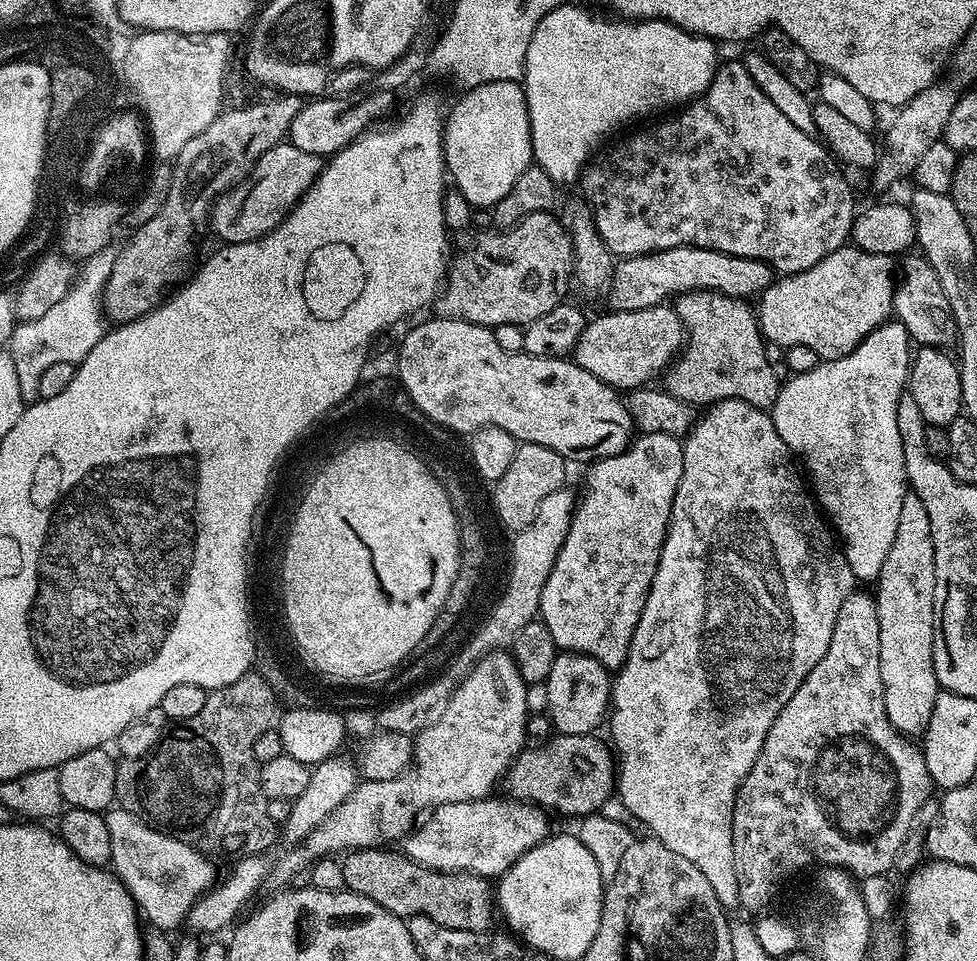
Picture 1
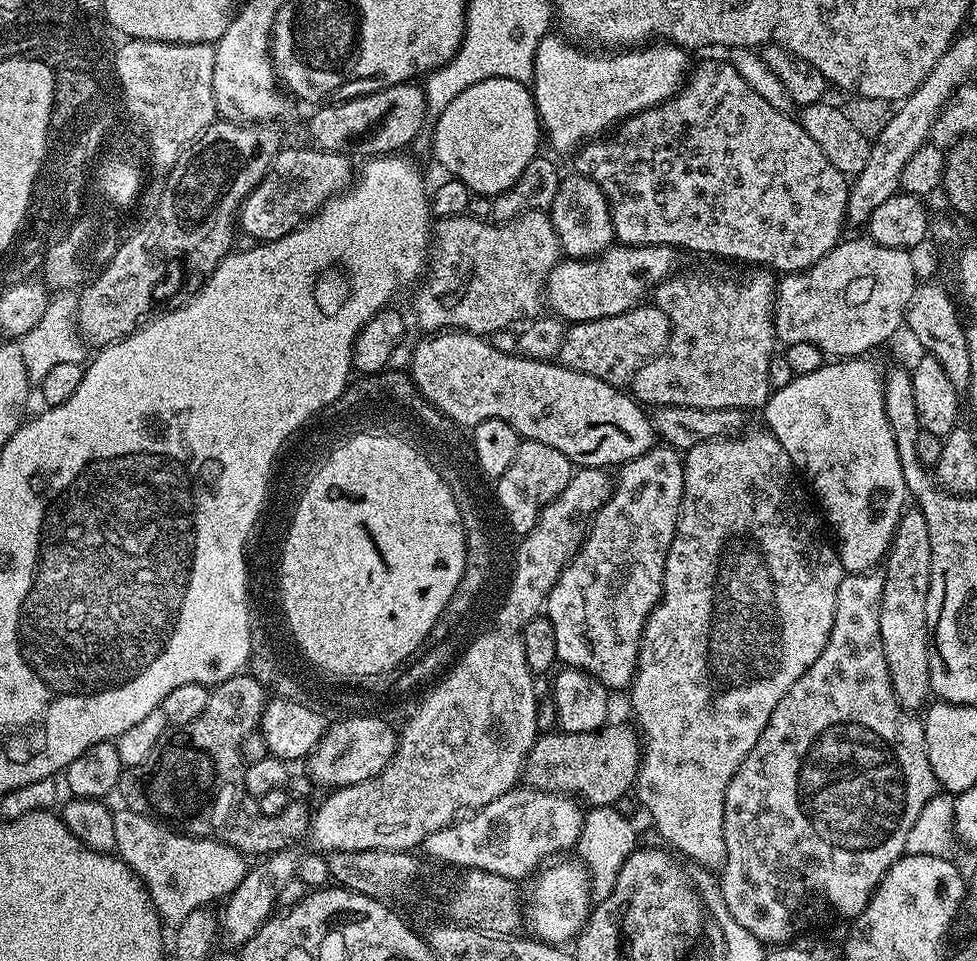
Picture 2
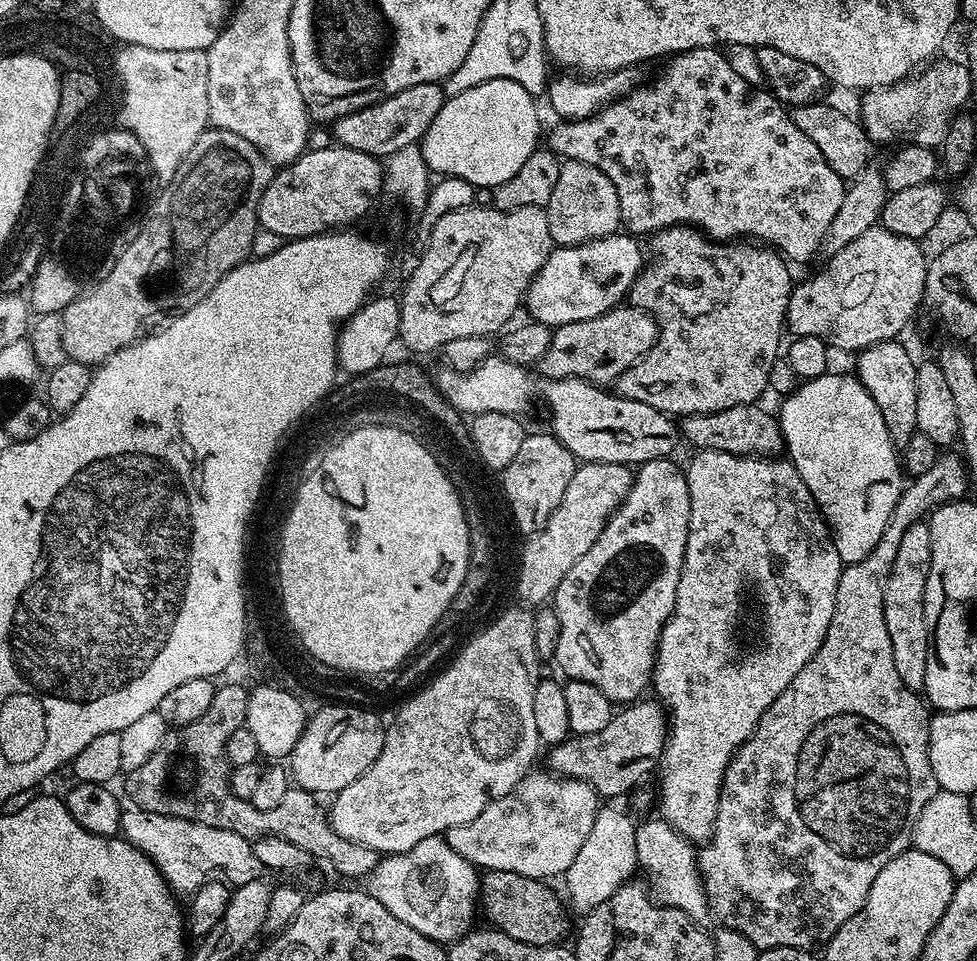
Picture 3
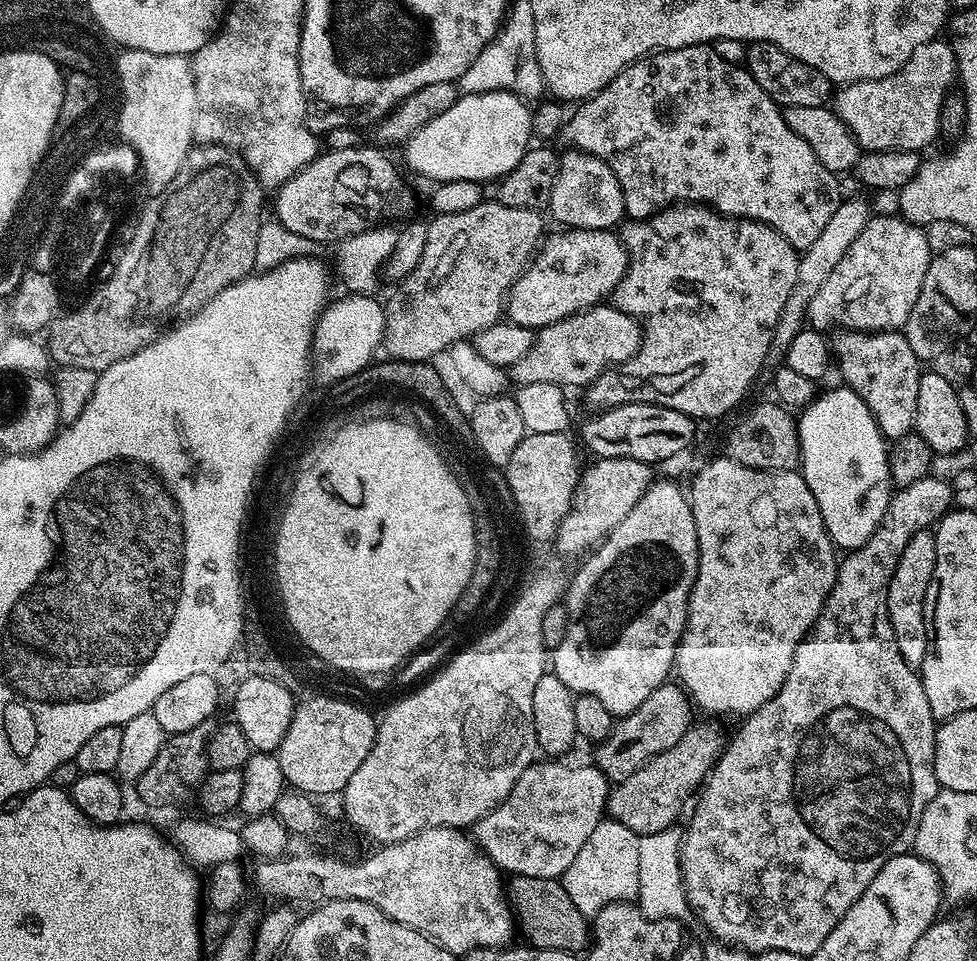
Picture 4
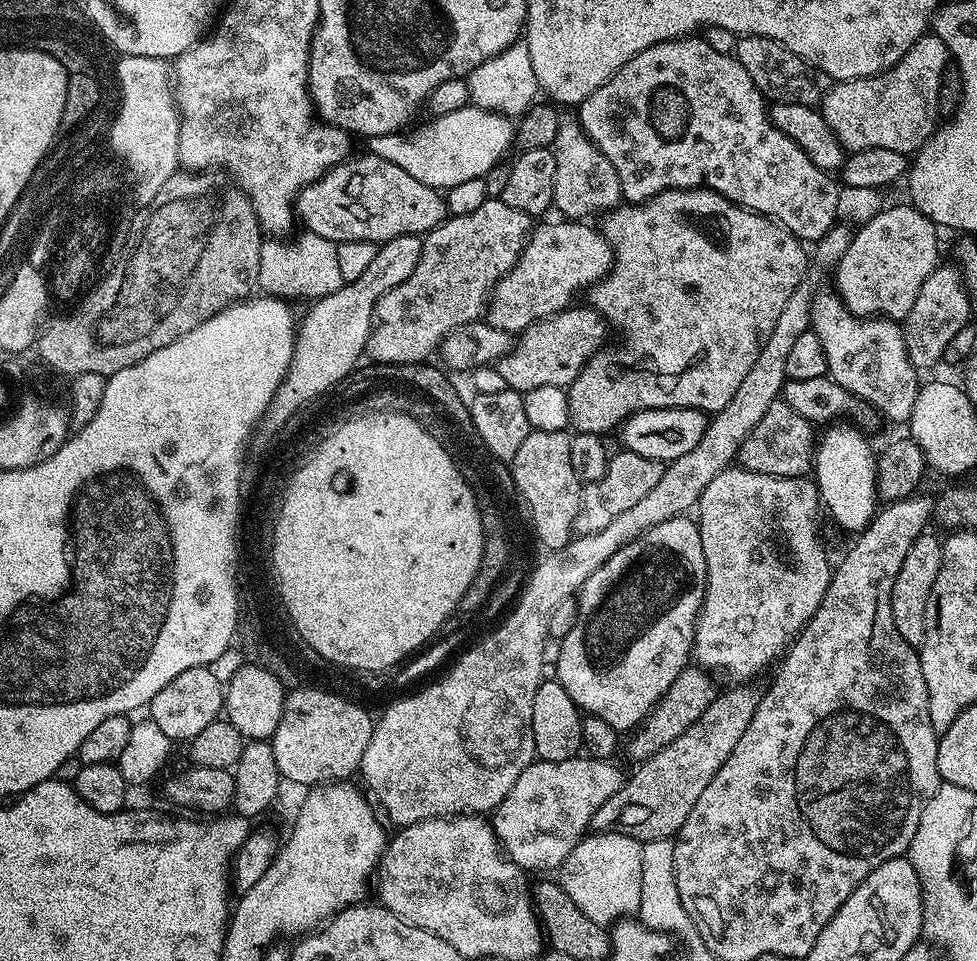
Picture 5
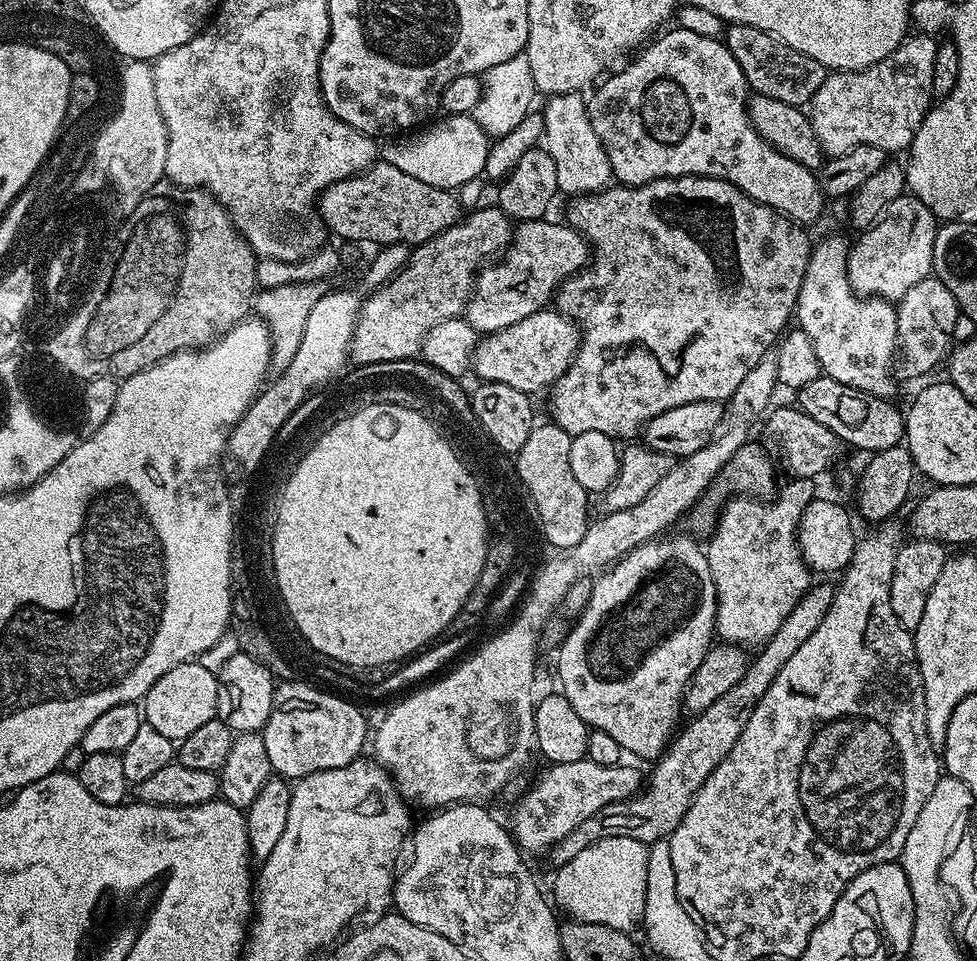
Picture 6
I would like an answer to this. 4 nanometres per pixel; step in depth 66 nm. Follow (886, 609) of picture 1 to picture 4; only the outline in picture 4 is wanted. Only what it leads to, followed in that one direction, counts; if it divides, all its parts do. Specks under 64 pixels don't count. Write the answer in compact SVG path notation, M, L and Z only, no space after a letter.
M935 531L919 532L906 542L906 550L902 550L902 558L898 558L898 566L894 566L894 574L888 583L886 606L890 614L890 626L894 626L894 638L898 638L898 650L902 650L902 658L911 668L919 669L926 658L926 590L930 586L930 578L934 574L934 558L936 557Z

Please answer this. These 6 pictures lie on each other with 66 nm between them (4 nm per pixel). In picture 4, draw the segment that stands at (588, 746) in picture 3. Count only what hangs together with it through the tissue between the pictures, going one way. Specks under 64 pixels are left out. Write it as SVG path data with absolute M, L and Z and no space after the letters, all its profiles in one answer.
M669 682L658 686L642 706L638 706L630 714L619 717L612 725L612 732L606 739L595 745L595 767L613 785L621 784L634 770L646 766L650 758L670 750L670 746L678 746L678 738L686 734L686 730L693 723L694 705L688 699L688 693L679 683Z

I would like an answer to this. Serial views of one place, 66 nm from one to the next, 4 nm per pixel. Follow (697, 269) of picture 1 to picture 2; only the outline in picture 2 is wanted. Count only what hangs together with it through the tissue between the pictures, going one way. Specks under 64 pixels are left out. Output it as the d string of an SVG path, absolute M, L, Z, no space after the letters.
M613 243L601 256L591 260L561 259L548 276L546 285L546 304L553 313L565 322L577 324L594 318L614 318L614 314L622 314L626 310L637 307L644 295L651 293L657 284L667 280L677 271L677 249L671 244L651 244L650 246L634 246L633 244Z

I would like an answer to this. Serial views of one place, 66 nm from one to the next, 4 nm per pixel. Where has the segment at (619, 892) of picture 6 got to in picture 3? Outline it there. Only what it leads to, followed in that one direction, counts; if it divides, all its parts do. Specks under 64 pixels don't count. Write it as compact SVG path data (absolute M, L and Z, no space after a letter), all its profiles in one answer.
M601 807L594 818L594 826L586 842L582 842L582 850L574 854L574 862L565 870L562 883L568 887L567 899L572 899L571 907L577 908L580 914L594 911L614 890L633 879L632 871L637 871L638 850L636 849L637 821L631 820L620 808Z

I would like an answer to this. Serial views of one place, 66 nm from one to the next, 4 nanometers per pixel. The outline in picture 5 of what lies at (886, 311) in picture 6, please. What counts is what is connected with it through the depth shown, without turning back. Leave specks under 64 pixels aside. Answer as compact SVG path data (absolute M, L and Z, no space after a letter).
M824 291L812 297L810 331L818 334L822 350L826 350L828 375L838 386L874 406L885 421L907 425L922 380L916 377L918 370L908 357L903 327L879 316L855 316L835 291Z

